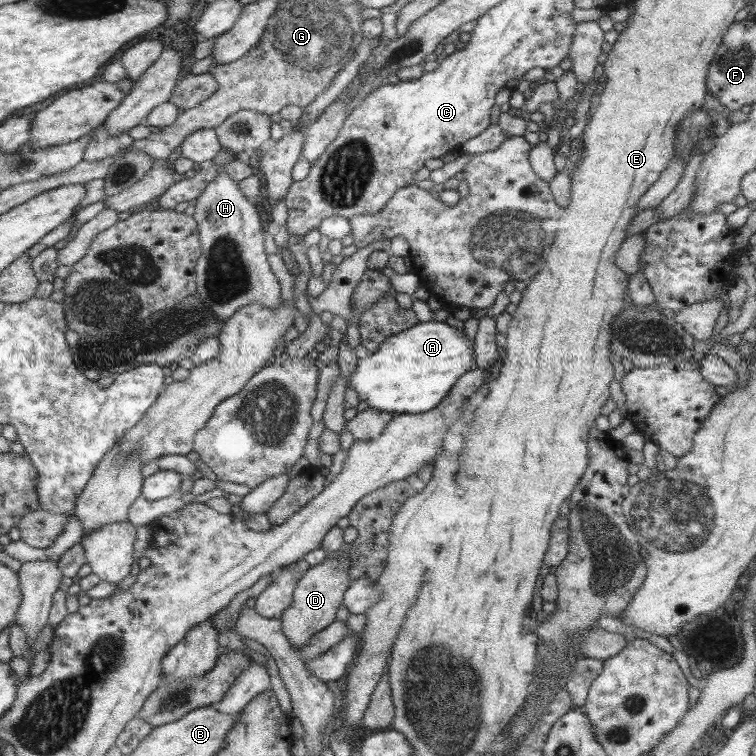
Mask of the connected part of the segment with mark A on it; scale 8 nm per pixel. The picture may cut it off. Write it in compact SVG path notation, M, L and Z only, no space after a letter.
M419 322L388 338L378 352L358 359L350 384L369 408L399 414L425 413L449 396L450 389L464 373L472 370L472 350L468 336L446 322Z

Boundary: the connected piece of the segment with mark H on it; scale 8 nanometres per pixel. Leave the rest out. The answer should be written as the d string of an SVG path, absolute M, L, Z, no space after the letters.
M229 151L219 153L210 164L219 164L223 170L217 174L211 184L198 196L196 212L193 218L200 227L201 258L198 258L196 266L197 293L196 298L200 299L208 311L216 315L218 321L226 321L234 312L250 302L258 302L270 310L276 310L280 306L281 286L276 276L272 273L268 263L267 254L264 248L265 232L260 222L254 201L242 194L238 182L231 180L225 172L226 165L234 161L234 154Z

